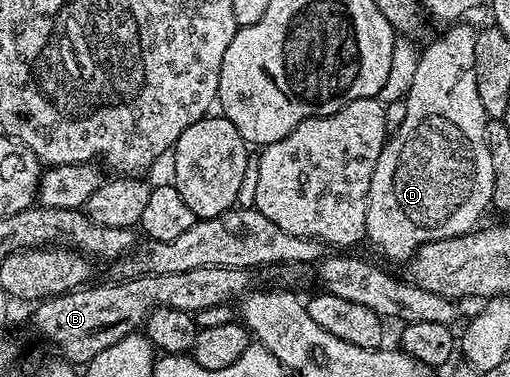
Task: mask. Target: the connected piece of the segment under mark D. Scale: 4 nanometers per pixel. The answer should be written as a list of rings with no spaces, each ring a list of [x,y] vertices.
[[[452,24],[447,27],[445,34],[440,35],[428,47],[420,50],[420,63],[415,70],[414,84],[410,86],[406,102],[406,118],[389,133],[382,152],[378,156],[378,164],[374,164],[374,176],[370,176],[370,192],[366,204],[366,228],[364,229],[367,241],[373,242],[388,258],[401,258],[407,260],[412,253],[422,244],[430,244],[434,240],[446,240],[457,238],[463,234],[469,234],[477,229],[480,217],[484,209],[492,206],[492,193],[494,192],[494,164],[490,164],[490,148],[488,147],[488,123],[490,121],[482,108],[482,100],[478,96],[478,80],[476,79],[476,51],[477,27],[460,26],[464,24]]]

